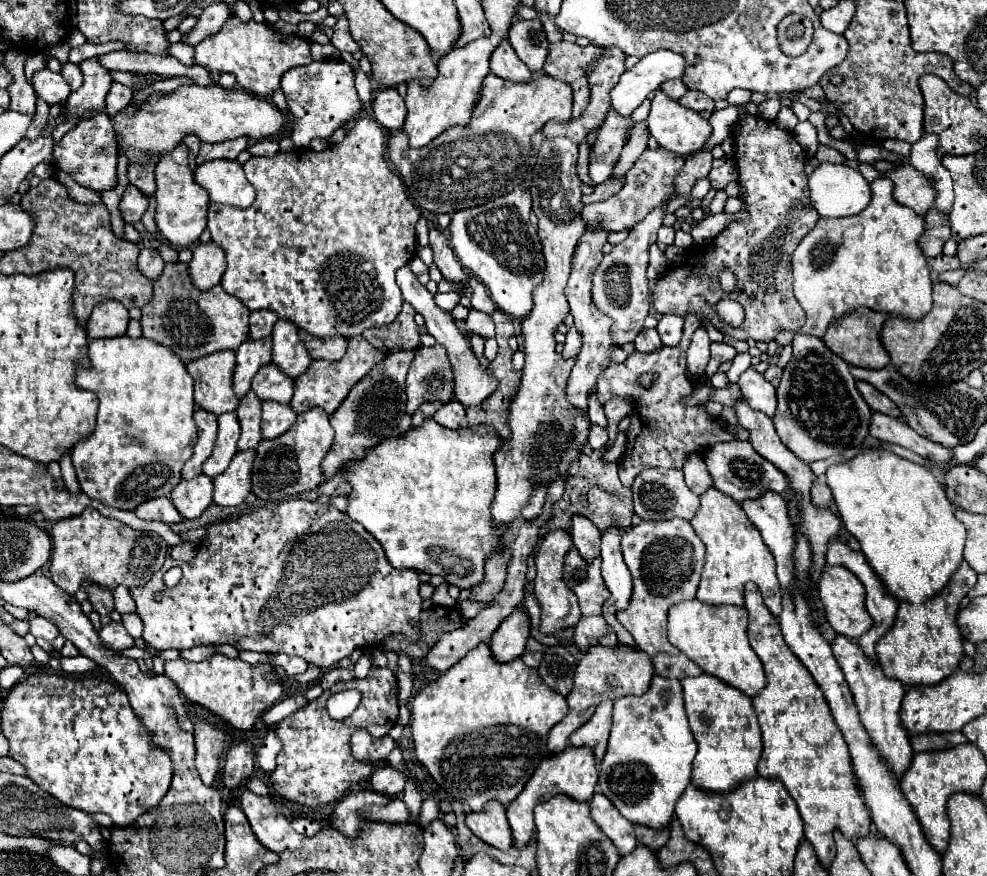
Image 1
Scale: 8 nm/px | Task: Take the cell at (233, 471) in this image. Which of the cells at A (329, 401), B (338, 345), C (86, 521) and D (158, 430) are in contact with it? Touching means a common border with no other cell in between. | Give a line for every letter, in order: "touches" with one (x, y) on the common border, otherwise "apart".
A: apart
B: apart
C: apart
D: apart

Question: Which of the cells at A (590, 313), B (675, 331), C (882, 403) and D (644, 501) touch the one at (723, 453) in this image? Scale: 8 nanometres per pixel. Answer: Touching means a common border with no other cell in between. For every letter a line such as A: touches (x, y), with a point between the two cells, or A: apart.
A: apart
B: apart
C: apart
D: apart

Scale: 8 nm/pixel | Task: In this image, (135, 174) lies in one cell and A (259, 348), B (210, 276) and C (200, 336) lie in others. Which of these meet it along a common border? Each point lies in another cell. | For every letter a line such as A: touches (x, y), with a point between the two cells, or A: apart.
A: apart
B: apart
C: apart

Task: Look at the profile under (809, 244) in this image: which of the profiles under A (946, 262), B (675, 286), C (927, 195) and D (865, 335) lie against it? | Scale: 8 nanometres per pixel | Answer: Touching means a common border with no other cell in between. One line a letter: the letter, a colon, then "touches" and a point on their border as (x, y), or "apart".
A: touches (930, 268)
B: touches (792, 275)
C: touches (899, 201)
D: touches (854, 309)

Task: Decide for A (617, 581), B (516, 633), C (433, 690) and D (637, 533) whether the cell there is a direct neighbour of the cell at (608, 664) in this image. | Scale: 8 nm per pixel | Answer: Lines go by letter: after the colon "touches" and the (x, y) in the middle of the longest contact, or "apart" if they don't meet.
A: touches (627, 644)
B: apart
C: touches (560, 719)
D: touches (643, 651)

